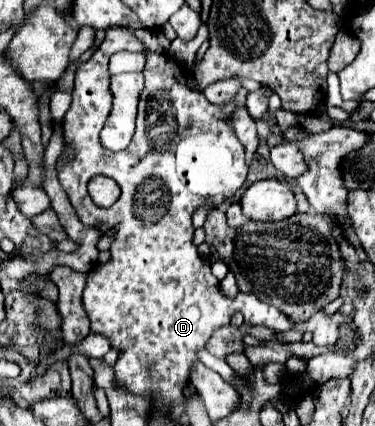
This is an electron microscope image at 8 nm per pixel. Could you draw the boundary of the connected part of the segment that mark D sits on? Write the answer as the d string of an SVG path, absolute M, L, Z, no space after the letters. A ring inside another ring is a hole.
M119 26L107 28L105 40L101 42L99 50L75 74L73 102L63 118L65 138L75 150L75 160L69 164L57 164L59 182L67 192L69 202L75 208L79 220L85 224L93 224L103 234L115 230L115 240L111 242L109 248L111 262L97 264L87 274L87 286L83 290L83 308L91 320L91 332L105 334L111 340L111 346L121 350L113 366L117 380L123 382L123 386L129 392L149 398L159 408L179 402L179 398L183 396L183 386L189 380L189 368L193 362L197 362L197 350L205 348L207 340L217 328L229 324L233 312L241 312L249 324L265 324L281 332L291 328L301 332L313 332L313 342L317 346L339 342L341 324L349 324L351 336L357 338L357 326L351 324L353 320L349 316L341 316L341 314L325 316L323 312L317 312L307 324L293 324L275 306L263 304L253 294L237 294L237 298L233 300L227 300L223 296L219 288L219 280L211 274L209 262L205 262L199 256L197 246L193 244L195 228L191 224L191 216L197 208L209 202L209 196L227 196L229 200L245 184L247 166L245 166L243 146L239 144L229 120L237 110L245 108L245 98L249 90L241 88L231 102L215 106L205 100L203 92L197 92L187 86L187 68L177 64L179 62L173 60L169 54L149 52L145 44L137 40L127 28L119 28ZM121 50L145 52L145 68L143 68L145 86L137 106L137 128L131 144L121 152L111 152L103 148L103 144L99 142L99 132L105 126L105 120L113 104L113 96L109 90L111 76L107 64L109 58ZM97 174L113 178L121 188L121 196L109 208L97 206L87 194L87 184Z

